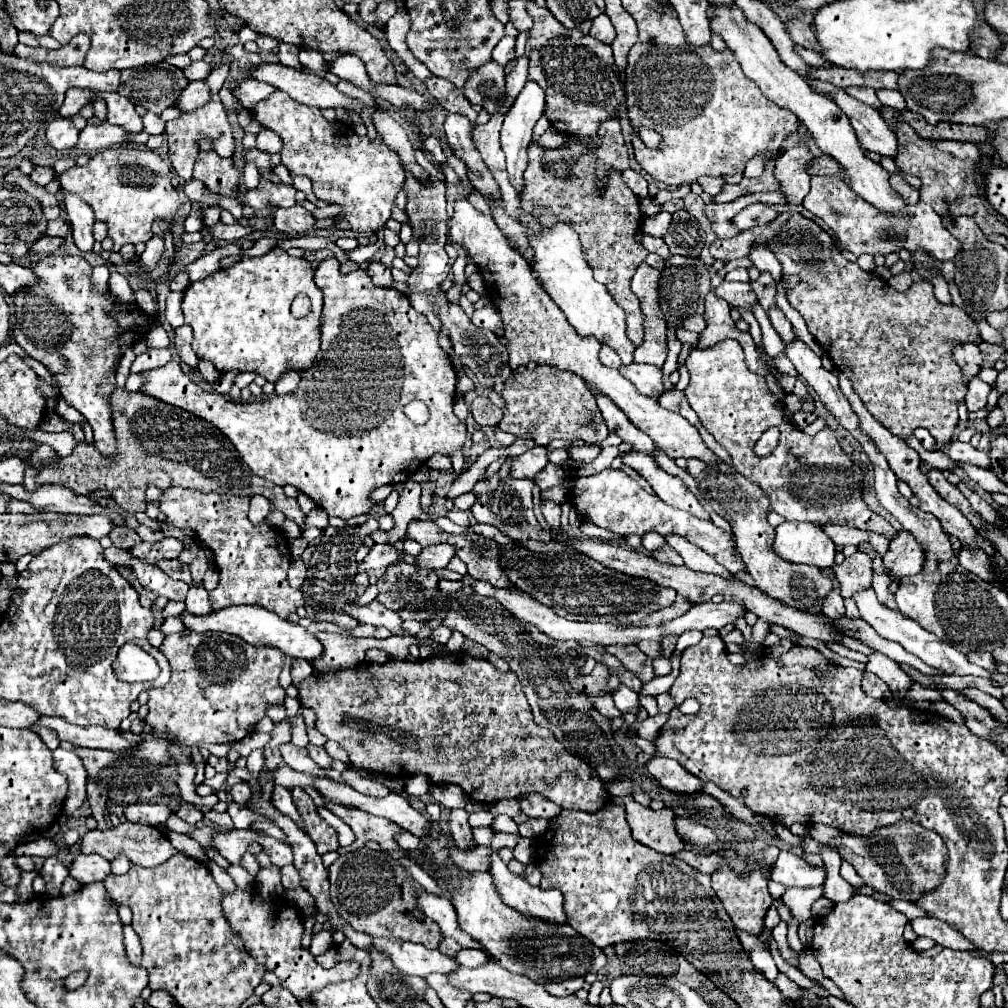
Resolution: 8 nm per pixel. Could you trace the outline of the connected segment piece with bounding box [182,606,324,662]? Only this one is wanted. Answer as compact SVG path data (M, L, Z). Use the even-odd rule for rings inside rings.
M232 606L232 608L224 608L218 612L212 612L208 616L190 616L188 612L182 614L182 620L186 624L186 628L194 630L194 632L206 632L206 630L216 630L216 632L228 632L228 634L236 634L240 638L244 638L248 644L252 646L274 646L278 650L282 650L286 656L294 658L294 660L306 660L306 662L314 662L322 656L324 646L320 644L320 640L316 640L314 634L310 634L306 628L302 628L300 624L282 620L280 616L260 608L260 606Z

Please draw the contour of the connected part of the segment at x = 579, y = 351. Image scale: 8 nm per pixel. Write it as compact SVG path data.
M458 198L454 202L454 214L450 218L450 242L462 246L468 252L468 256L478 264L488 296L504 320L504 336L508 338L510 366L514 370L520 364L536 362L558 370L574 372L590 388L596 388L600 394L608 396L638 430L646 432L654 440L658 450L666 452L666 456L698 458L706 464L718 462L716 454L708 450L702 442L696 426L692 426L678 412L662 408L658 400L642 396L640 392L636 392L634 384L620 374L620 370L608 368L600 362L598 354L602 344L594 336L576 334L576 330L568 324L564 312L552 302L552 298L540 288L540 284L536 284L532 268L528 268L528 262L520 258L520 254L508 244L506 236L500 232L494 218L478 212L466 198Z

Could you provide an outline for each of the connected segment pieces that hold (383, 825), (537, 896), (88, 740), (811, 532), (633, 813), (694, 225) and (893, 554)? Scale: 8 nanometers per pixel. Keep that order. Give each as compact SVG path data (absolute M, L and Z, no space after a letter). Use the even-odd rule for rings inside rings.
M326 802L326 808L330 812L334 812L336 816L340 816L354 830L354 836L356 836L354 844L338 848L337 852L340 855L360 849L368 841L378 842L382 846L382 850L386 850L386 852L400 852L396 834L402 834L404 828L400 828L398 824L394 824L386 818L362 812L358 808L344 808L344 806L336 806L336 804L328 804L328 802Z
M498 852L490 854L490 870L494 886L504 904L524 912L526 916L538 916L548 922L564 924L566 914L562 908L562 892L560 890L542 890L526 882L526 878L512 874L506 862L498 856Z
M38 716L40 726L46 726L54 732L58 732L60 740L68 740L76 746L86 746L86 748L100 748L100 750L122 750L122 748L132 748L132 744L118 732L118 730L108 730L100 726L72 726L66 720L58 716Z
M782 522L776 526L774 550L788 562L818 568L830 568L836 554L836 546L826 532L810 522Z
M610 796L610 804L622 804L626 808L632 836L640 844L662 854L676 854L684 850L686 842L676 832L674 812L670 808L652 810L634 802L632 796Z
M682 208L674 212L672 224L664 236L664 242L668 244L672 254L700 256L700 250L704 248L704 242L706 242L706 234L700 222L688 210Z
M900 530L890 542L890 548L882 556L882 560L894 576L912 576L922 572L926 562L926 550L910 532Z

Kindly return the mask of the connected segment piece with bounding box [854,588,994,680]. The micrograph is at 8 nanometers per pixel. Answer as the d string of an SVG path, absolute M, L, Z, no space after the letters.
M872 588L866 590L866 592L856 594L856 596L854 596L854 602L856 602L858 608L860 608L860 616L862 616L882 638L900 642L910 654L918 656L918 658L920 658L922 662L926 662L928 666L932 666L932 668L936 668L936 670L940 670L940 672L944 672L944 674L958 674L958 676L966 676L966 674L968 674L968 676L980 676L980 678L994 680L988 670L972 664L972 662L966 658L966 654L958 652L954 646L942 642L938 636L934 636L932 632L924 630L924 628L922 628L920 624L916 624L914 620L904 618L902 614L896 614L896 612L888 610L884 604L880 604L880 602L876 600L876 594L872 592Z

